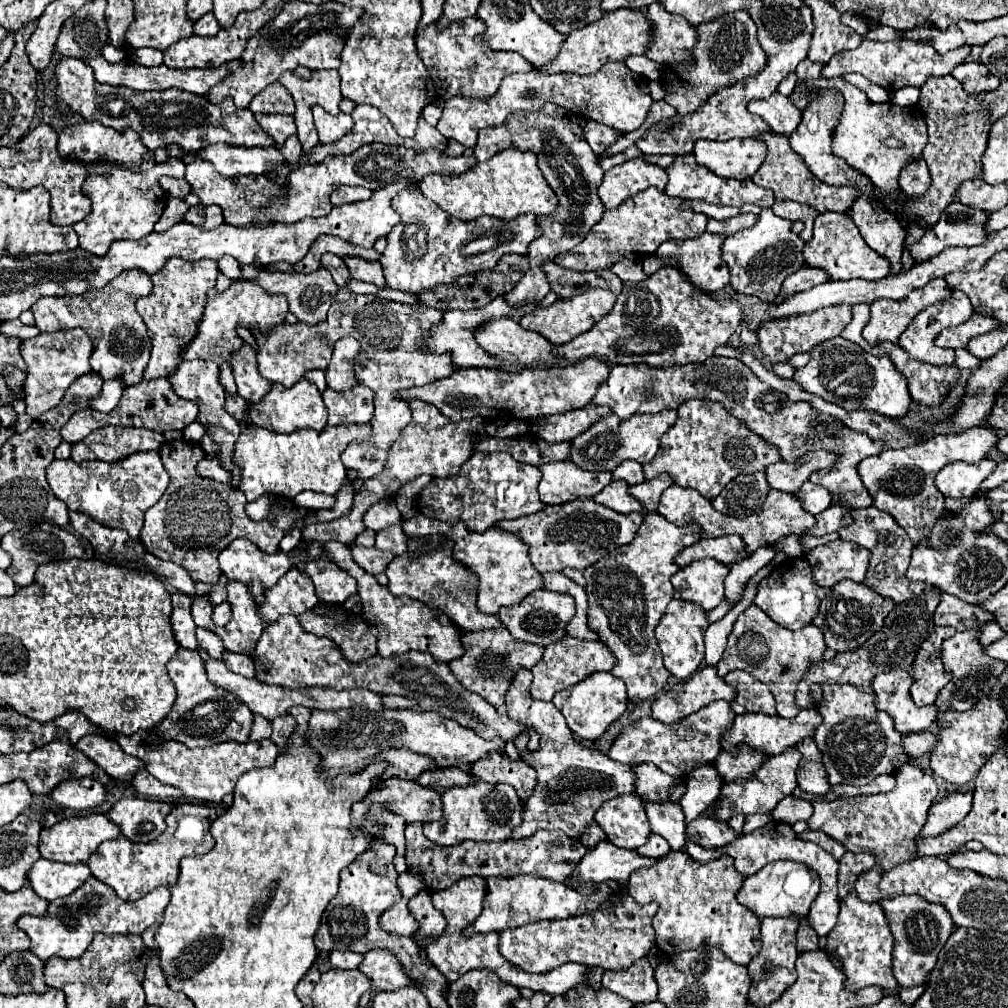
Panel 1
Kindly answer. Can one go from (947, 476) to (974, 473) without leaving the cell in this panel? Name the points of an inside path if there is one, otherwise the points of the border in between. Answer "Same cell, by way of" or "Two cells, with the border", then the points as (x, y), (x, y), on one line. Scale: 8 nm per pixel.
Same cell, by way of (960, 478)

